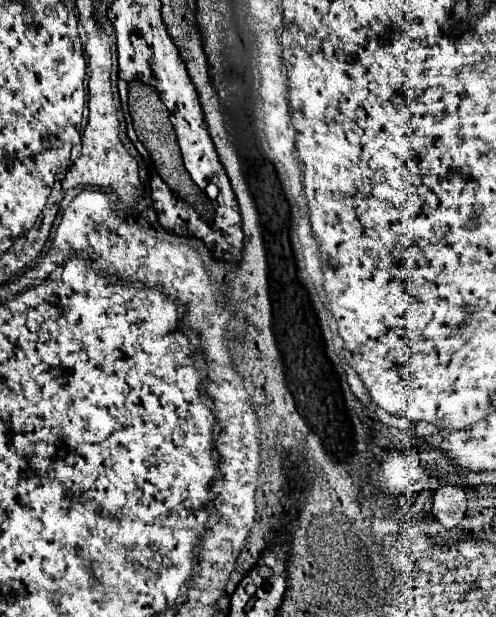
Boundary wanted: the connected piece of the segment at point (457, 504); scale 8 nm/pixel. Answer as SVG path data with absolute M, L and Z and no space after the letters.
M443 485L433 495L433 515L435 519L451 529L457 527L467 511L467 497L465 491L453 485Z

